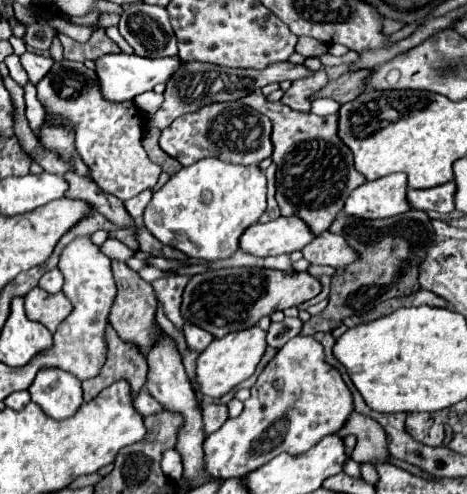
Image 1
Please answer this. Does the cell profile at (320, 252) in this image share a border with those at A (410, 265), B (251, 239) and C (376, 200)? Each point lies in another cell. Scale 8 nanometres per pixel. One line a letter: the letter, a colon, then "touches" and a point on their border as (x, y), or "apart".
A: touches (349, 244)
B: touches (306, 244)
C: apart

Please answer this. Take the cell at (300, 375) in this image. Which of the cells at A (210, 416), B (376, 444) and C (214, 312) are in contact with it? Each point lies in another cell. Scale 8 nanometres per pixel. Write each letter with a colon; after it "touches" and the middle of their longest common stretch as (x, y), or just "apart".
A: touches (218, 428)
B: touches (346, 421)
C: apart

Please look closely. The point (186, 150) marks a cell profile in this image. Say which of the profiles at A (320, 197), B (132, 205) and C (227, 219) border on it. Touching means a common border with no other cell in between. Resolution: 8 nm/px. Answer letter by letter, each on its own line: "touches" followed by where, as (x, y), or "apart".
A: touches (266, 117)
B: apart
C: touches (221, 159)

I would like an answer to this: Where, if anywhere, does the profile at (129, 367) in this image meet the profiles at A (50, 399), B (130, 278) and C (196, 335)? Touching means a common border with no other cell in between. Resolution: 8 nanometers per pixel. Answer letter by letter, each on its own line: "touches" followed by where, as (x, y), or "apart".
A: touches (82, 391)
B: touches (125, 339)
C: apart

